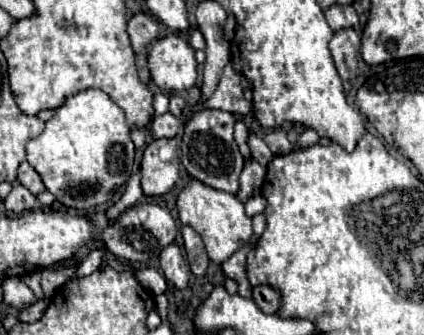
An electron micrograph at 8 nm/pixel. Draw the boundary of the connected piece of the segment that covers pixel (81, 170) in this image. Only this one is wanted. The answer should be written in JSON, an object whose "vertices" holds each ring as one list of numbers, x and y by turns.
{"vertices":[[85,89,65,99,45,123,41,135,25,145,29,165,39,173,47,191,67,209,89,211,107,203,129,179,135,147,123,111,101,89]]}

